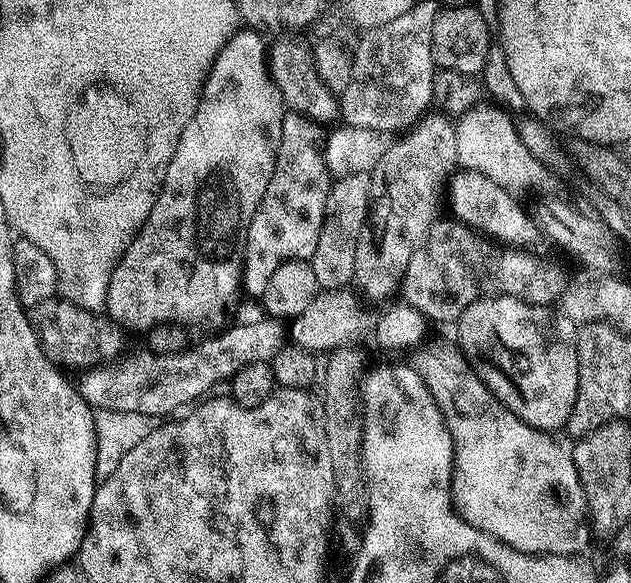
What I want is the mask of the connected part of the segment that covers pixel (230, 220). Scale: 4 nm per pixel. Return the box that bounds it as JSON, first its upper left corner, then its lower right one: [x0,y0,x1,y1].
[105,28,287,332]

